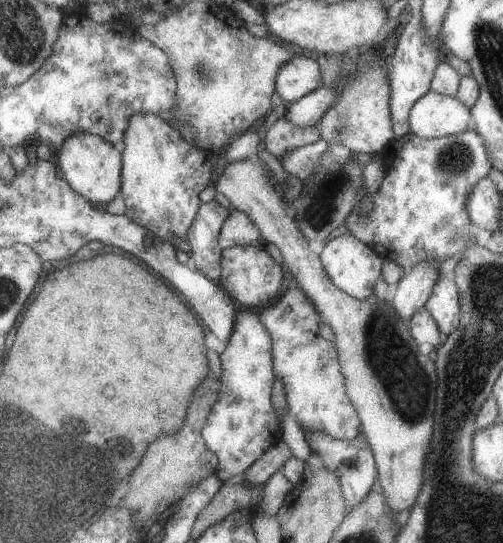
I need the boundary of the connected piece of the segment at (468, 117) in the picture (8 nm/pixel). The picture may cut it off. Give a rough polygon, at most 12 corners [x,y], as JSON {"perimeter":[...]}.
{"perimeter":[[431,91],[412,108],[411,131],[426,139],[473,125],[459,97]]}

